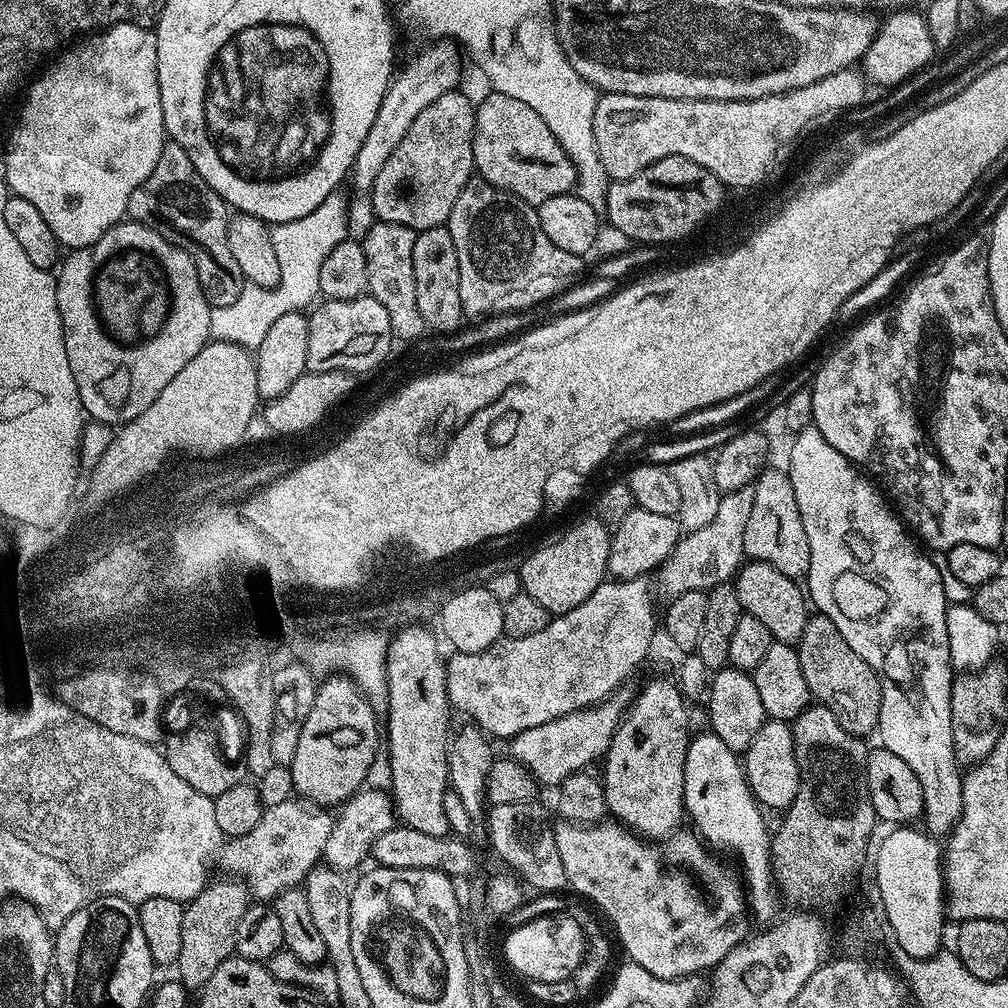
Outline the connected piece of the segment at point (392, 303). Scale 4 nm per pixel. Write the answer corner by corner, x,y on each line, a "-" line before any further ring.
385,220
373,223
373,228
362,236
366,274
368,275
368,292
386,310
390,317
390,330
397,341
419,341
426,329
422,322
422,313
418,310
418,294
414,294
414,270
412,254
416,232
406,226
398,226

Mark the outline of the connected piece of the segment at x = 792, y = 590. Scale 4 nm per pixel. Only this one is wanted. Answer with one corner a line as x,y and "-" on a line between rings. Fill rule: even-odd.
749,559
734,577
734,587
741,609
747,615
758,618
758,622
762,622
766,630
770,630
773,641
793,646
799,644
802,630
806,630
810,615
805,589
796,584
799,583
793,577
782,574
782,570
774,570
774,566
753,559

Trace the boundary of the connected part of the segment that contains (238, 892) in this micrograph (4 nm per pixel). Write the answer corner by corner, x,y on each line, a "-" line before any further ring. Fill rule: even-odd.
227,878
209,883
208,887
201,890
193,900
187,901
184,910
184,949
179,958
176,959
175,967
180,968
178,979
185,988
189,990
203,989
206,982
210,982
210,977
214,975
214,970
222,962
226,962
228,957
236,951
236,931
238,924
242,922
242,914
246,914
250,903
250,893
248,885
236,878

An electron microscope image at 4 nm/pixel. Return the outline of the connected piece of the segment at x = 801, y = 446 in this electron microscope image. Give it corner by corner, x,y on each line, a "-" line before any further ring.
815,426
795,433
791,446
786,471
798,502
798,514
802,514
802,526
806,526
806,538
810,542
807,595
815,611
834,622
838,634
846,638
854,654
861,656
880,677
882,706
878,725
879,743
890,750
890,754
898,754
898,758
902,758
902,762
918,774
924,799
922,824
932,832
947,834
961,814
964,777
961,765
954,758
952,741
954,669
946,634
950,599
944,593
945,573
941,565
939,568
927,556
929,553
913,539
885,493
875,483
872,485
859,467
853,466
841,452
834,450
834,446
822,438

